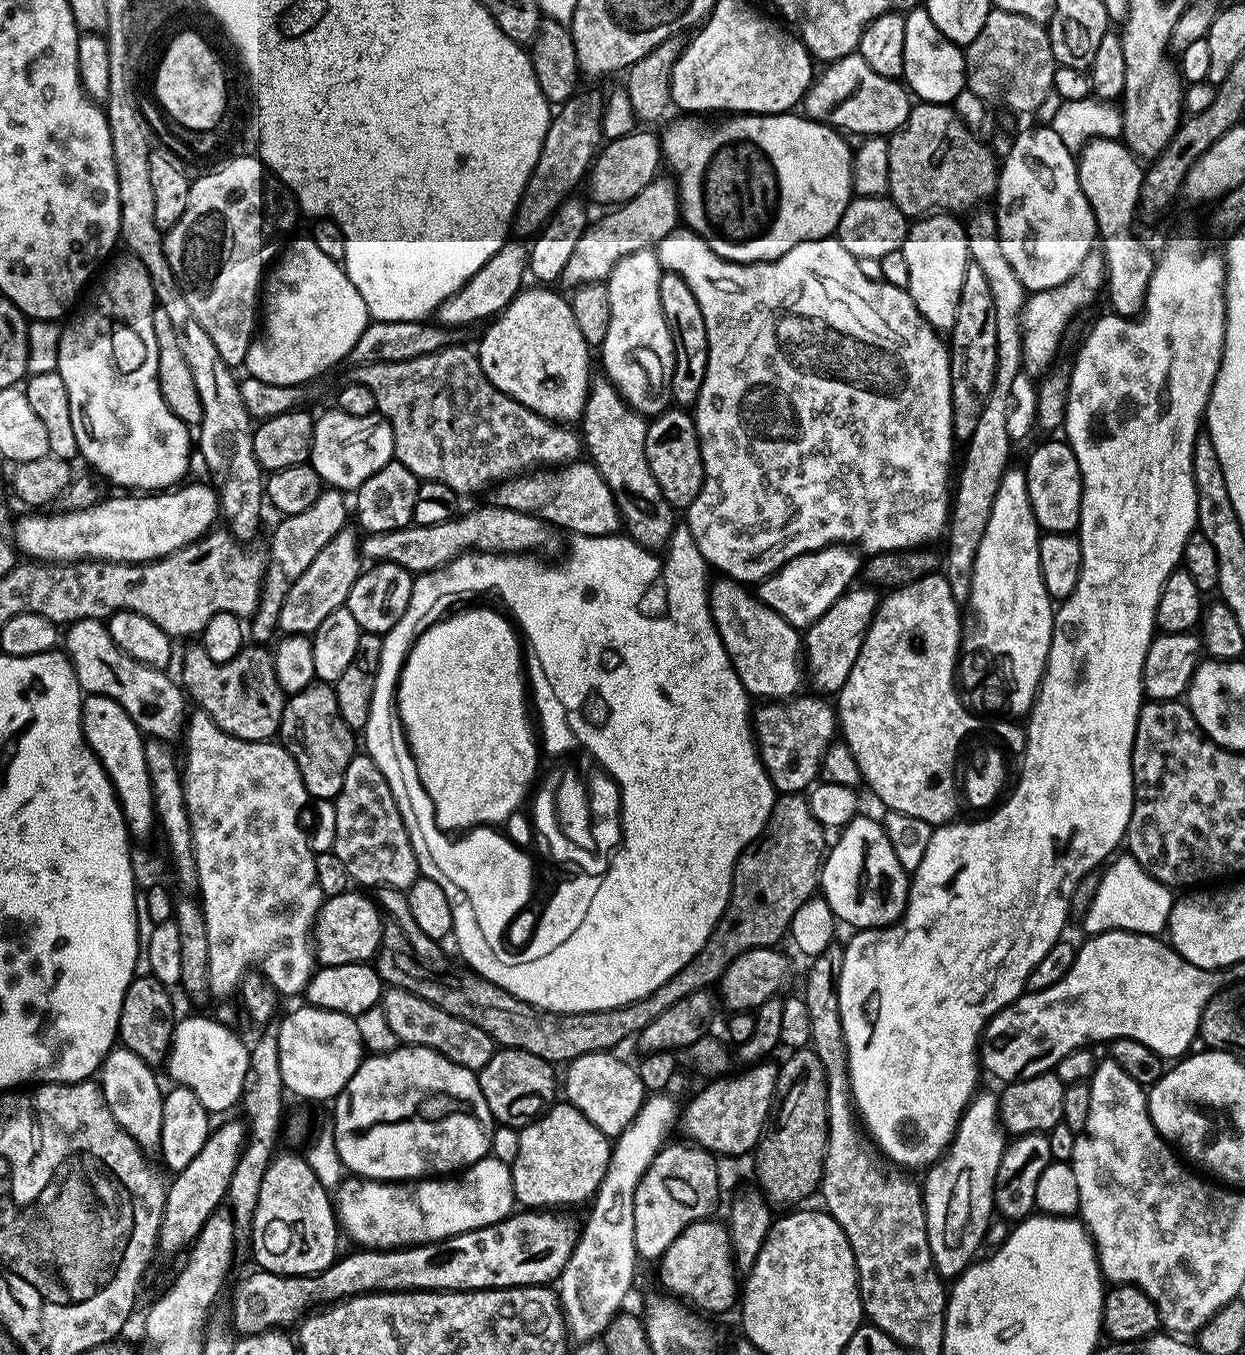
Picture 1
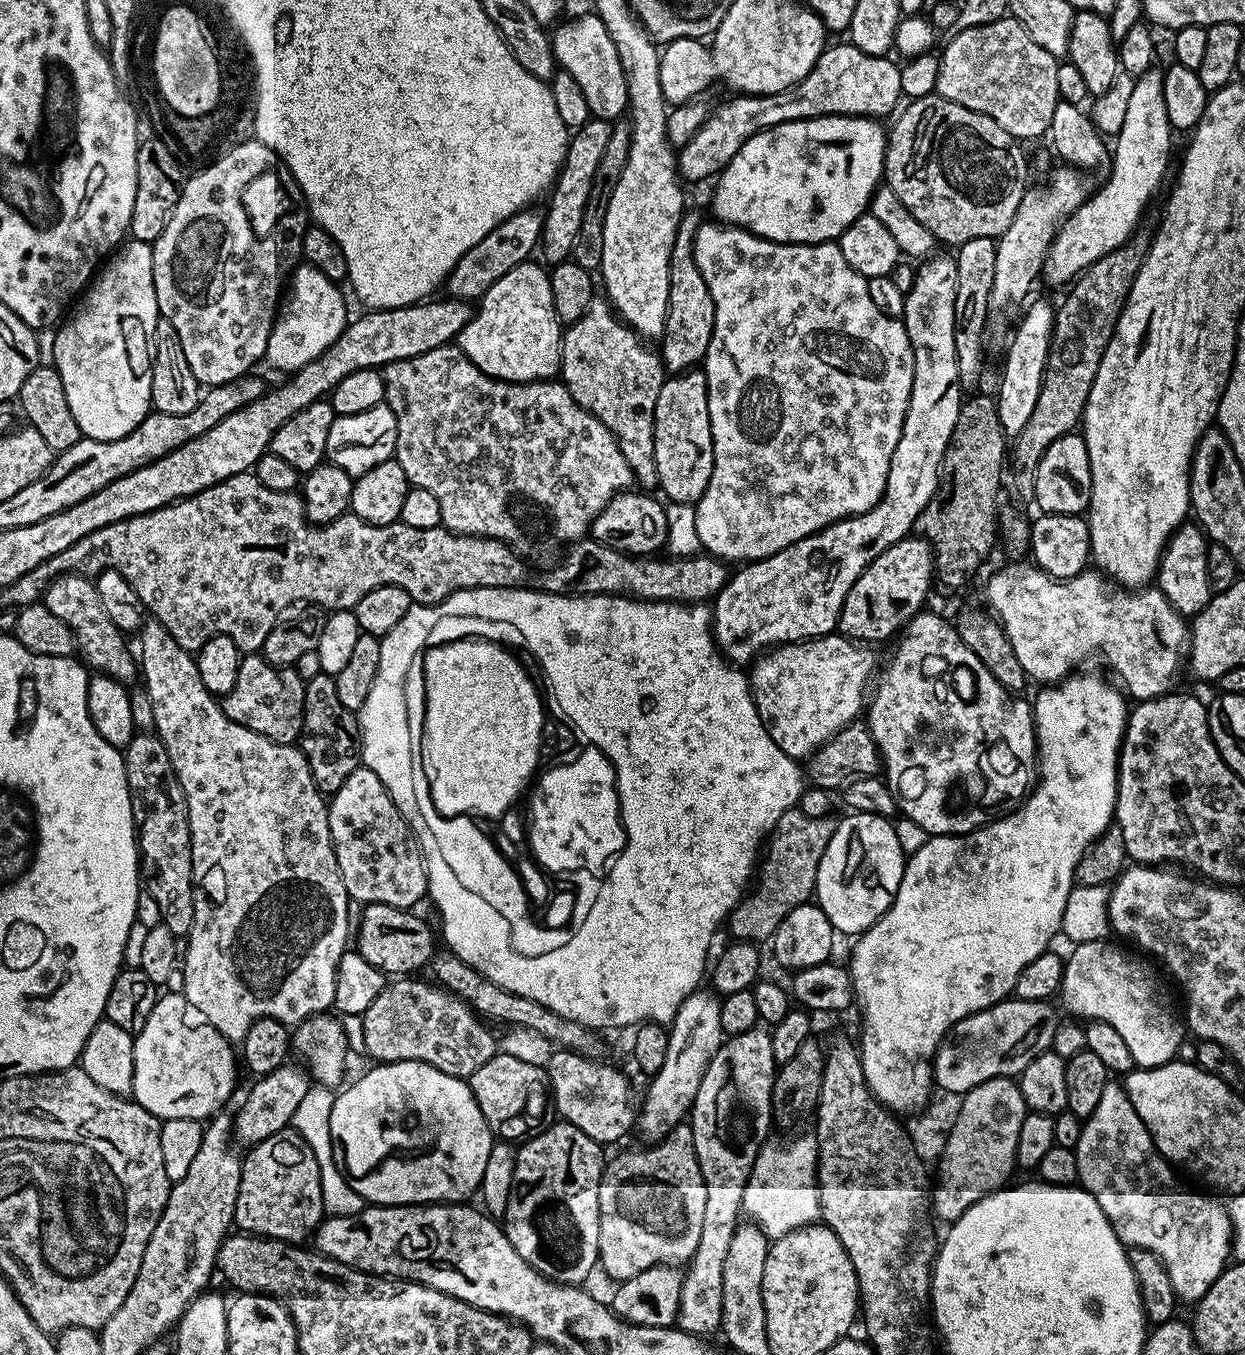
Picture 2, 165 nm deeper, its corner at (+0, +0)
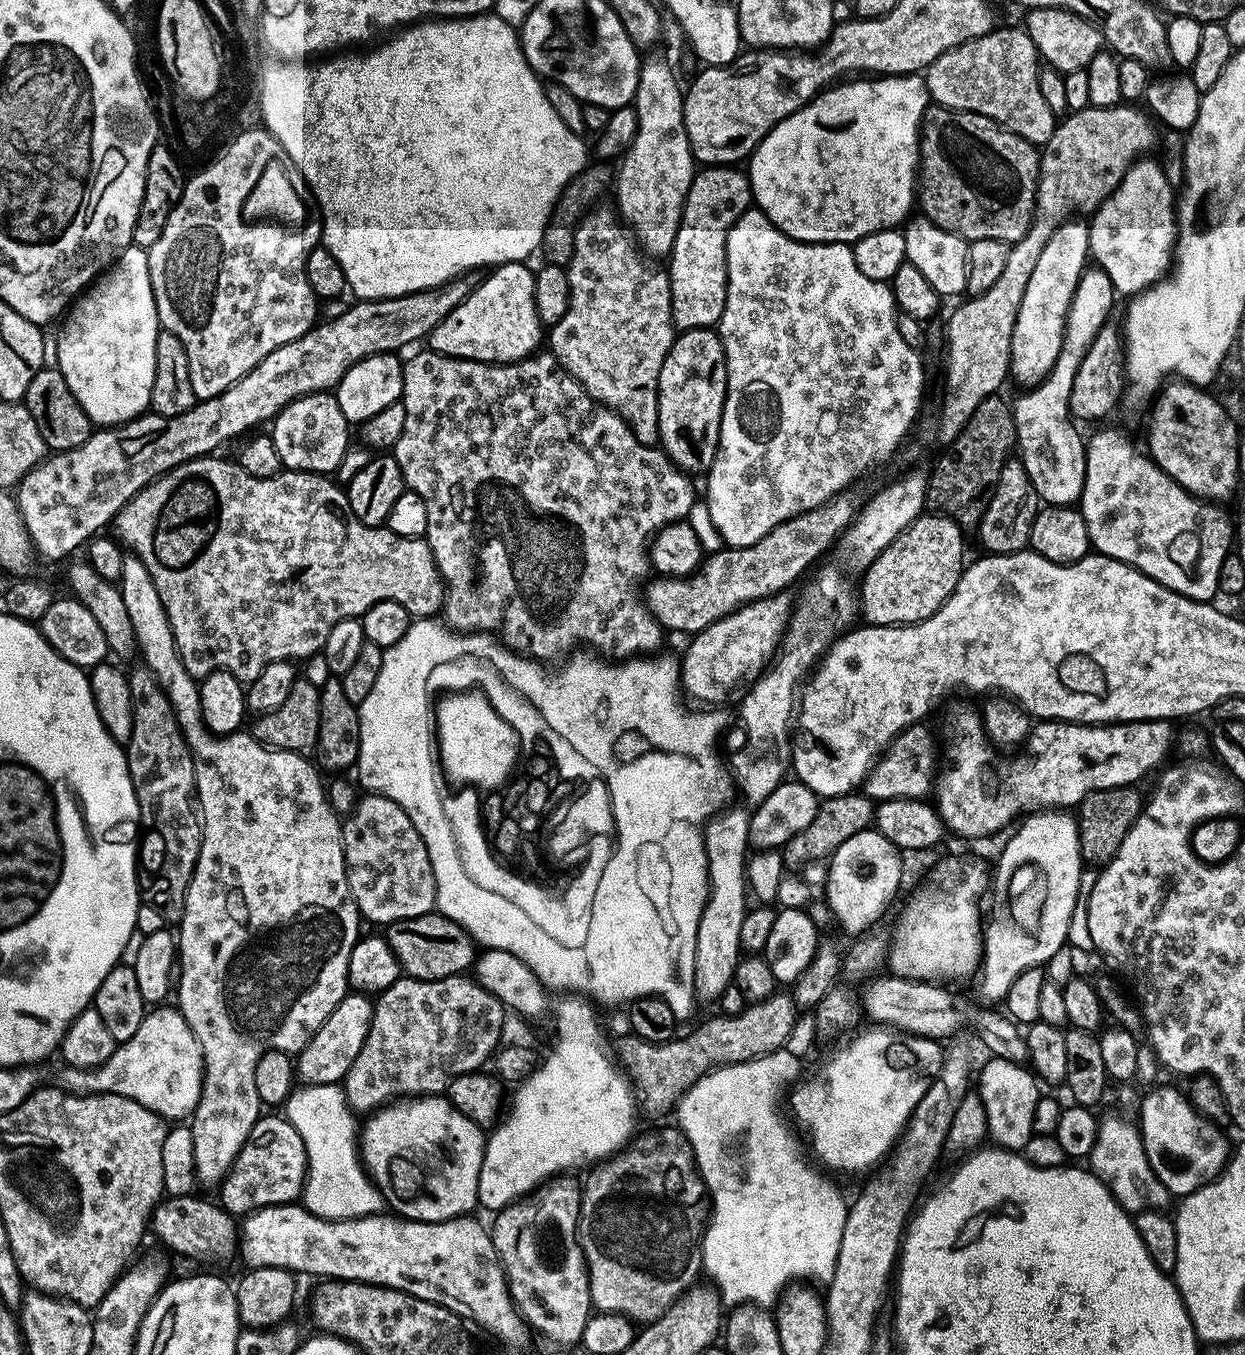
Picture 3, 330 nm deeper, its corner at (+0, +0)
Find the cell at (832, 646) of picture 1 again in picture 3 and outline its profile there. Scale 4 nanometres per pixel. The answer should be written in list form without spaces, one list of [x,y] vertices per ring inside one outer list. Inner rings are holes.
[[[922,514],[912,523],[878,558],[863,569],[864,581],[858,584],[858,612],[864,615],[869,625],[874,624],[916,624],[932,616],[946,602],[946,598],[960,581],[960,574],[966,567],[964,560],[965,529],[943,514]]]

